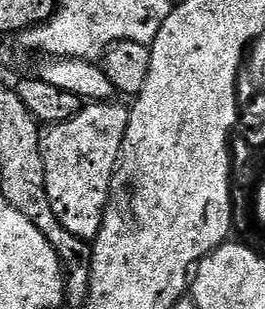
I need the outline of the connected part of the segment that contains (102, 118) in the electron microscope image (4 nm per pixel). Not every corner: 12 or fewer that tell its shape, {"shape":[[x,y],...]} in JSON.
{"shape":[[91,102],[39,134],[57,222],[103,228],[130,107]]}

